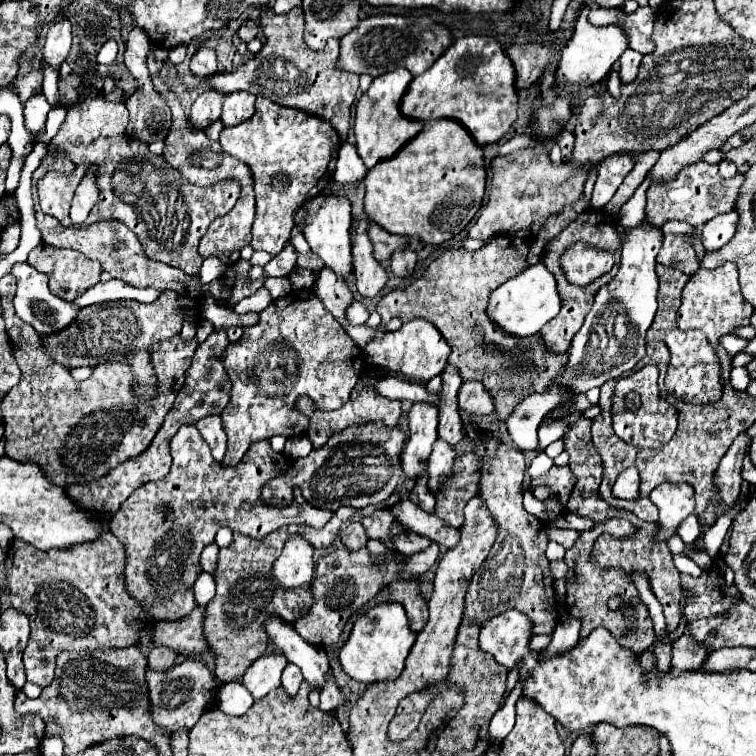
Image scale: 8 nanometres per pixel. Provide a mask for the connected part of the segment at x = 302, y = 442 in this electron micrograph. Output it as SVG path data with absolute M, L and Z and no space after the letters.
M299 435L299 437L287 439L287 443L285 443L285 455L291 457L291 459L305 457L311 449L313 449L313 445L309 443L309 437L307 435Z

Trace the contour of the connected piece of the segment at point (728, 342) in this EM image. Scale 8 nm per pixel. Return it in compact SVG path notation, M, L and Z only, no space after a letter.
M726 335L720 339L720 345L730 354L743 352L749 340L733 335Z

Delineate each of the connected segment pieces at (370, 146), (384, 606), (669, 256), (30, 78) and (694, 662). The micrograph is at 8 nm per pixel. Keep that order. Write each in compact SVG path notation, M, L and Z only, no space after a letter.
M395 69L391 73L379 75L373 79L371 87L367 89L367 97L369 99L359 99L357 107L355 107L355 137L357 137L357 151L365 163L367 169L371 169L377 161L391 157L393 153L397 153L407 141L411 141L421 129L423 123L409 119L401 113L401 99L409 87L409 83L413 81L413 75L409 71Z
M379 603L365 615L357 617L351 637L339 651L343 671L365 685L375 681L393 681L405 669L405 659L417 639L417 633L409 627L409 619L401 603Z
M665 235L663 247L657 255L657 263L671 265L693 275L699 269L699 261L695 255L695 239L689 235Z
M29 71L27 75L17 75L15 77L13 83L15 83L17 93L19 93L23 103L29 99L31 93L41 91L41 81L43 81L43 71Z
M683 635L673 643L671 667L679 671L693 671L701 667L705 657L707 657L707 651L697 641L693 641L691 635Z

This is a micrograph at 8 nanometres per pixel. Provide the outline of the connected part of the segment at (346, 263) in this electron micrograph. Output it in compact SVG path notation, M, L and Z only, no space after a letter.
M331 187L325 191L325 203L319 209L317 215L311 217L309 225L305 227L305 239L311 245L311 251L337 275L343 279L349 279L353 275L351 267L351 239L349 239L349 227L351 227L351 205L347 199L337 199L331 195Z

